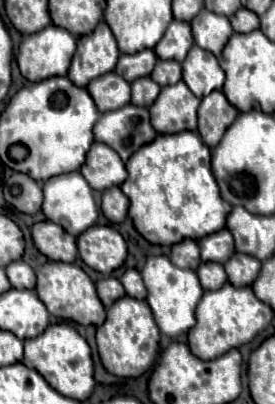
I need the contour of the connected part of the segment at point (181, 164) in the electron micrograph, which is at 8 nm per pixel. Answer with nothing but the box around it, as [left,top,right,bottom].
[121,133,231,245]

